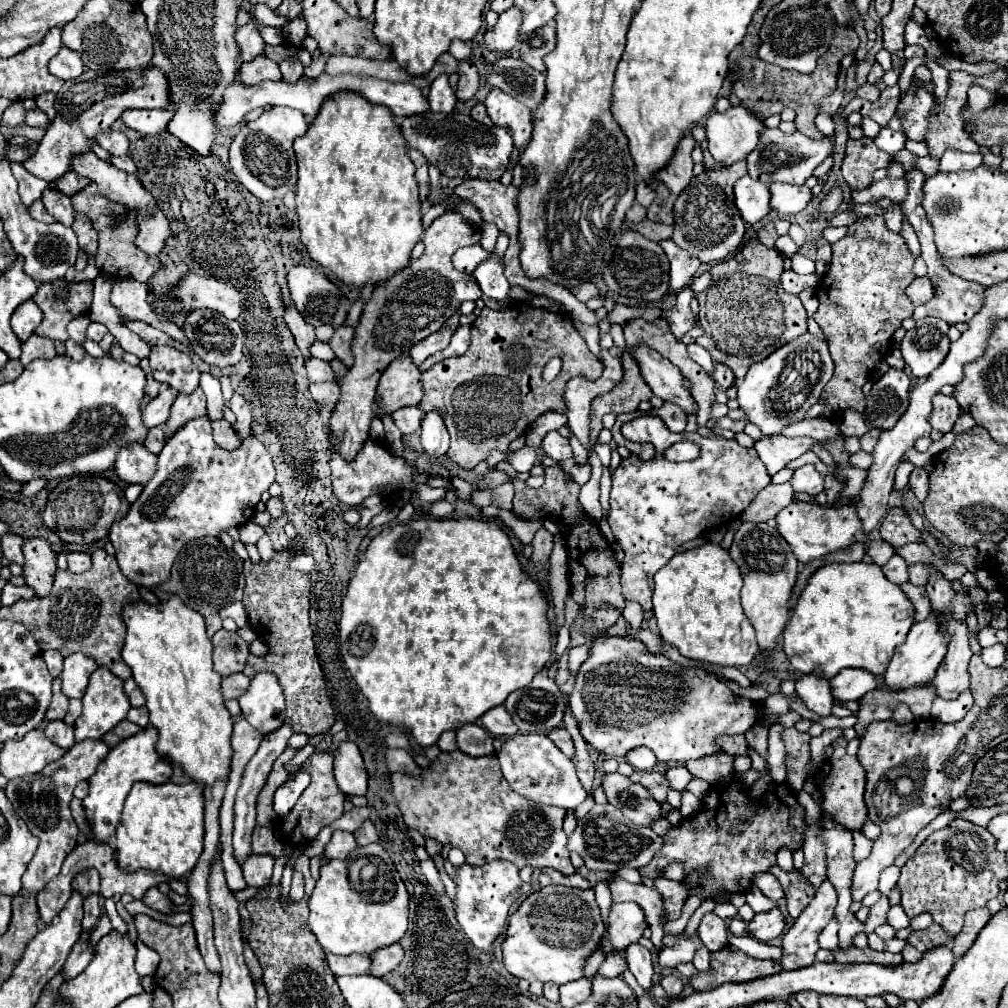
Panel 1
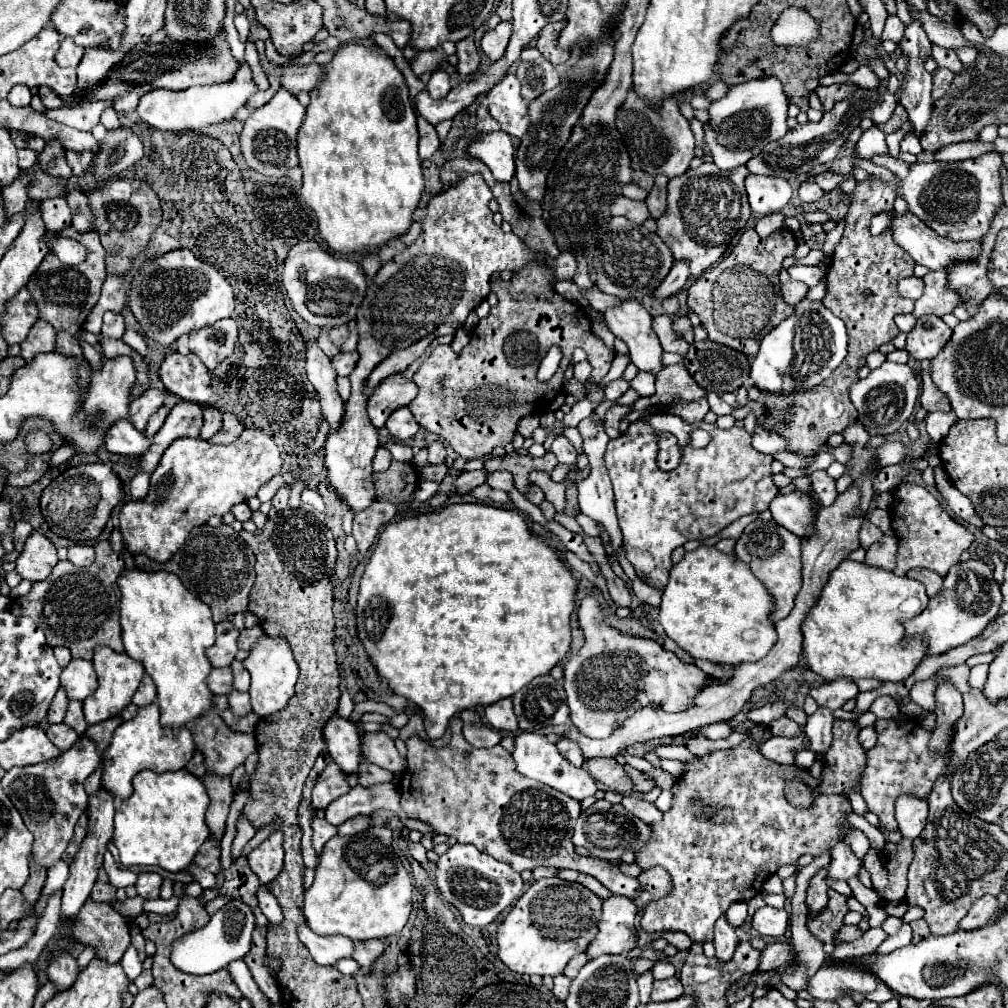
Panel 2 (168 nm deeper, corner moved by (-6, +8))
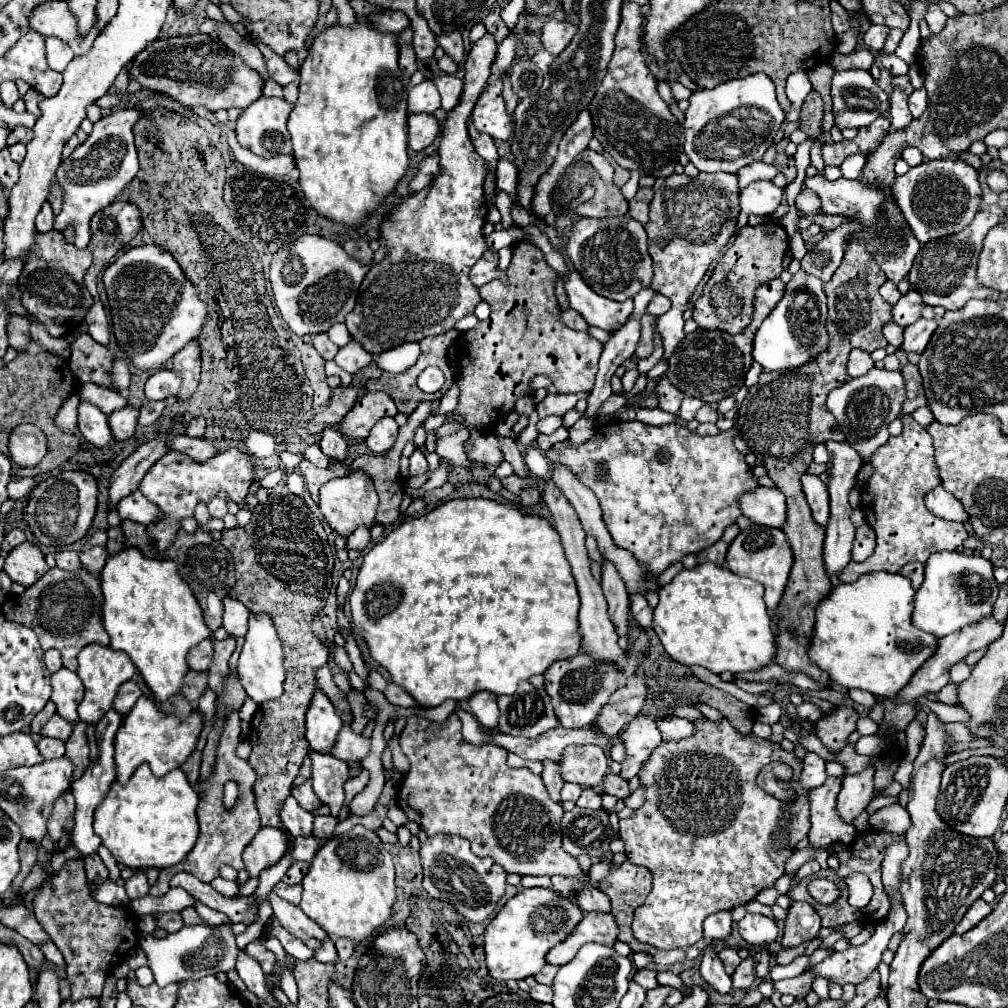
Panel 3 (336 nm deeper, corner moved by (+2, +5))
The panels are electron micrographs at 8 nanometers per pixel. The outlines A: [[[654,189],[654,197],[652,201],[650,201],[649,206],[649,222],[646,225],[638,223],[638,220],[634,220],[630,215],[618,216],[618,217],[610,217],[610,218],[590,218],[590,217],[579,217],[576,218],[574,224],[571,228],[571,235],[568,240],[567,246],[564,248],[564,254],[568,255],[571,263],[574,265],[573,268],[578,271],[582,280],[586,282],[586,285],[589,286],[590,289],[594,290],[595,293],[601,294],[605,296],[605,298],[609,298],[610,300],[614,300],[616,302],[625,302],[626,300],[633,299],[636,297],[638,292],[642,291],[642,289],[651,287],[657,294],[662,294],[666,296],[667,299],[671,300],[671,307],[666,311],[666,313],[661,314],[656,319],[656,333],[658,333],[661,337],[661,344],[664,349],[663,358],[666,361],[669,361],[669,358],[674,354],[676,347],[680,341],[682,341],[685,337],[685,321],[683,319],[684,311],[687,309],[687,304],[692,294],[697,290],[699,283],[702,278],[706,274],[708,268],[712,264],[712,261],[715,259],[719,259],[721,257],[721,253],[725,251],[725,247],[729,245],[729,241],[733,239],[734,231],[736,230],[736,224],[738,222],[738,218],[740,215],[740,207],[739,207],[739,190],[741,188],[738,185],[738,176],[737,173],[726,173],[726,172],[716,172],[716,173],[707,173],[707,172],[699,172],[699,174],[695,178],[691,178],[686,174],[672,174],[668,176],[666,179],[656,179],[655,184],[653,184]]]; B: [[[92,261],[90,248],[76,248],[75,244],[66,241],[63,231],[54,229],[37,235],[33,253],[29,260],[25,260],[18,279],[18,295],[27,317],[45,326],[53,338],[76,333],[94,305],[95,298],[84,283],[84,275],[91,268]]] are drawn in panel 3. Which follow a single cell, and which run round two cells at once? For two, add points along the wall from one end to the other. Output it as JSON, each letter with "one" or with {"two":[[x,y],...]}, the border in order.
{"A":{"two":[[644,225],[646,245],[653,270],[650,286]]},"B":"one"}

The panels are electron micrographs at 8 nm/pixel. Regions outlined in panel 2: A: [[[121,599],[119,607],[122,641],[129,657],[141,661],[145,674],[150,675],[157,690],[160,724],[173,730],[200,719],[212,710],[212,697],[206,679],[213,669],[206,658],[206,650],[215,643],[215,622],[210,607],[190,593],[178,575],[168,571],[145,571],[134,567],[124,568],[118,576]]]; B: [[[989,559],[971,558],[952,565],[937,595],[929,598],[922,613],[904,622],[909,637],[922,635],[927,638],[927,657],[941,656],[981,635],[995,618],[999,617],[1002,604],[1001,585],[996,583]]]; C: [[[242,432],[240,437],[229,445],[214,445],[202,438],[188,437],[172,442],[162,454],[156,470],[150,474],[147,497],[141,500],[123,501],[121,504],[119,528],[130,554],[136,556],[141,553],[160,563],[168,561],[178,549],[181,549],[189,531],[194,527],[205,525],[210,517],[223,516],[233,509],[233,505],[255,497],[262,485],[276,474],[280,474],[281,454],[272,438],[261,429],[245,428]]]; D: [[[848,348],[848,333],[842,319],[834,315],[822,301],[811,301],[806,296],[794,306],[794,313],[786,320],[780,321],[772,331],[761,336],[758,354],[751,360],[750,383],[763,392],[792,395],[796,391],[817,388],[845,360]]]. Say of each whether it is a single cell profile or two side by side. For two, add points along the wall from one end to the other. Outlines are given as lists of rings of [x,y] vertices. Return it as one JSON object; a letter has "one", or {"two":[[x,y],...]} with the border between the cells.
{"A":"one","B":"one","C":"one","D":"one"}

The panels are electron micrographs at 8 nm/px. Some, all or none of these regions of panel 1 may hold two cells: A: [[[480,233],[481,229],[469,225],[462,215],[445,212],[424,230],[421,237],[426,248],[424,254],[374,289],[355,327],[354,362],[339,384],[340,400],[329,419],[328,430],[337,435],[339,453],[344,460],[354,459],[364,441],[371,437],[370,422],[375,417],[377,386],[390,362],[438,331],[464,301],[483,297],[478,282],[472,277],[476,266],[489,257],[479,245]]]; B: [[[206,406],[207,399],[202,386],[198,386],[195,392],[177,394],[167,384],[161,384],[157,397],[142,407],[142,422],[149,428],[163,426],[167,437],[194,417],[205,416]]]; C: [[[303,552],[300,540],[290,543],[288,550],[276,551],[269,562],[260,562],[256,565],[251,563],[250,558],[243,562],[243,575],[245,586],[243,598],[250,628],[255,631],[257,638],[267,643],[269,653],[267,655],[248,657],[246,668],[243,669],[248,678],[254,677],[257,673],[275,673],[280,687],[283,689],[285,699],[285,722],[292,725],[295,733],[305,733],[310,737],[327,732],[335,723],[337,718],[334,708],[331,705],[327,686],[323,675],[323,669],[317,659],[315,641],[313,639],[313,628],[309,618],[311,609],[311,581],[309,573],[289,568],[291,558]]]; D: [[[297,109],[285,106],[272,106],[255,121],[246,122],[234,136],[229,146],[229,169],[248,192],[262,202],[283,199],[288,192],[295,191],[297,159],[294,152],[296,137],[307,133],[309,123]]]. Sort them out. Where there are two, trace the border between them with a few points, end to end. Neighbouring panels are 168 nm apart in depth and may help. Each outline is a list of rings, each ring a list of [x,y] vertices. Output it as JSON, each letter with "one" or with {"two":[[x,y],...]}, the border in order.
{"A":{"two":[[478,244],[474,243],[461,247],[451,257],[451,262],[458,270],[471,274]]},"B":{"two":[[177,394],[170,407],[164,426]]},"C":"one","D":"one"}

